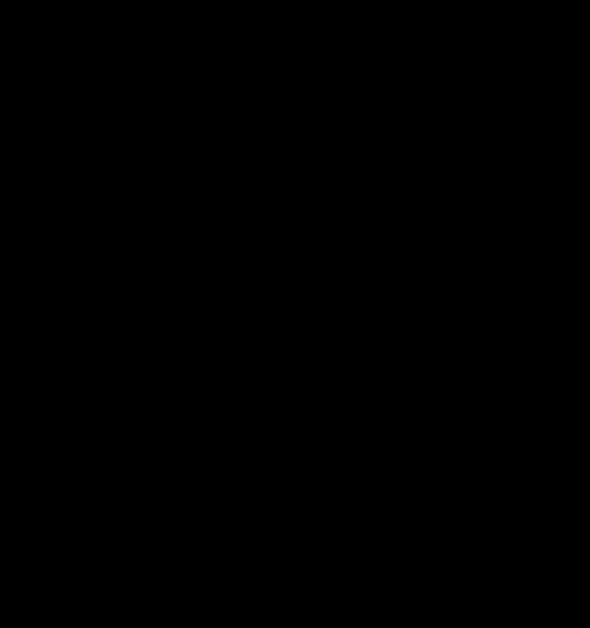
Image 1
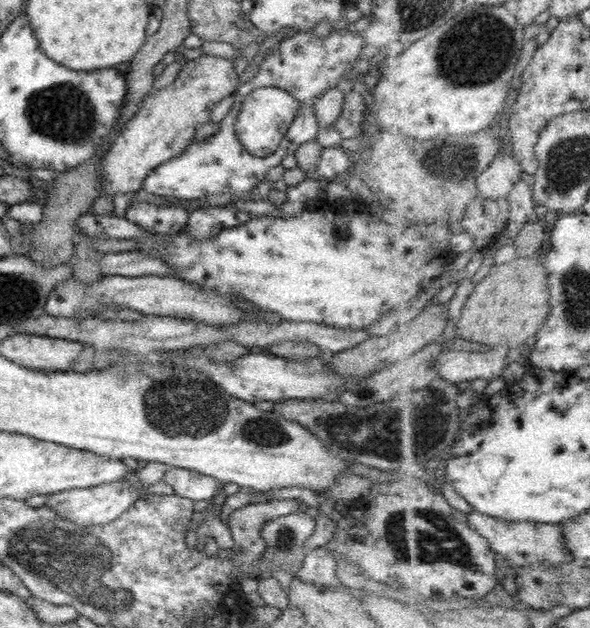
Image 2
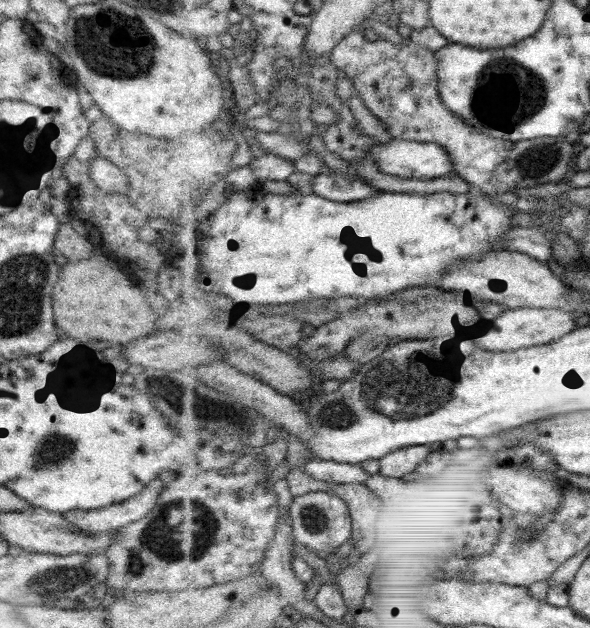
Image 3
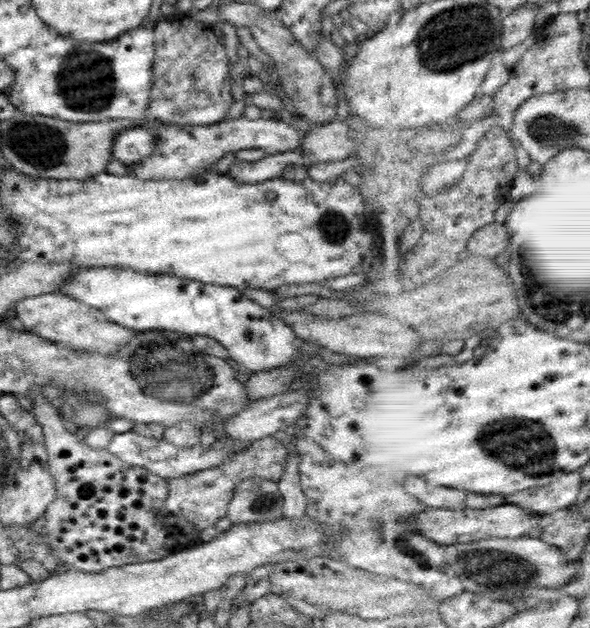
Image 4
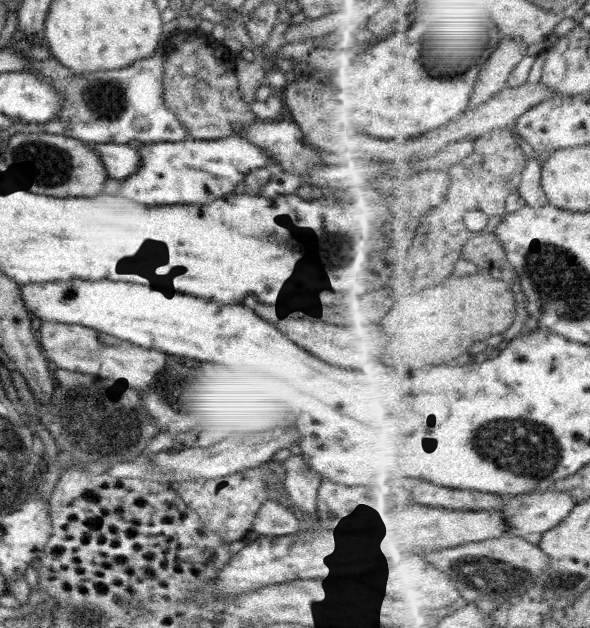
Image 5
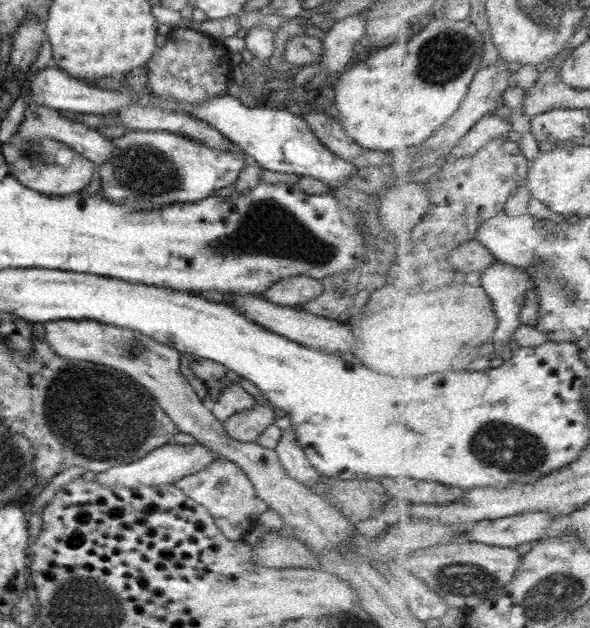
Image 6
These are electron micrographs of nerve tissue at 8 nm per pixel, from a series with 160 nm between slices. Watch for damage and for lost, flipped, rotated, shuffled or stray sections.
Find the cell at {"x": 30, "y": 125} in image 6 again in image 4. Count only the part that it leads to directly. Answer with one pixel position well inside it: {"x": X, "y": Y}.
{"x": 134, "y": 145}

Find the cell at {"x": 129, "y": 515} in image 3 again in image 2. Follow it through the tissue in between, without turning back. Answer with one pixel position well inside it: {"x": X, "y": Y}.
{"x": 521, "y": 544}

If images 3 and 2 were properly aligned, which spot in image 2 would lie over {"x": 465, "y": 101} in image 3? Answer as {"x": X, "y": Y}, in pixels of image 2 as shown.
{"x": 118, "y": 125}

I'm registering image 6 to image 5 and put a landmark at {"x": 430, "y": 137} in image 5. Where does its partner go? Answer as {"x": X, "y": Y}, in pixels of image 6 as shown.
{"x": 431, "y": 143}

